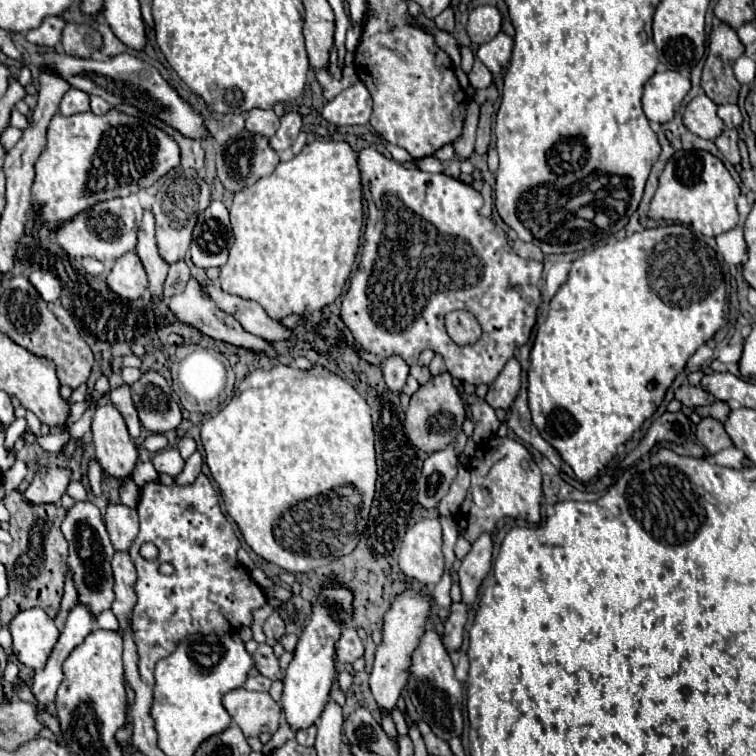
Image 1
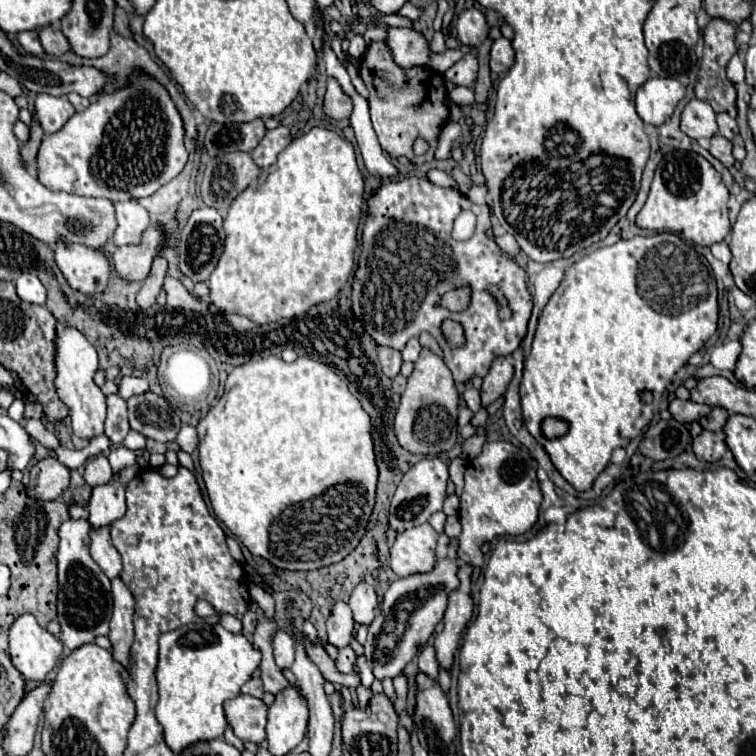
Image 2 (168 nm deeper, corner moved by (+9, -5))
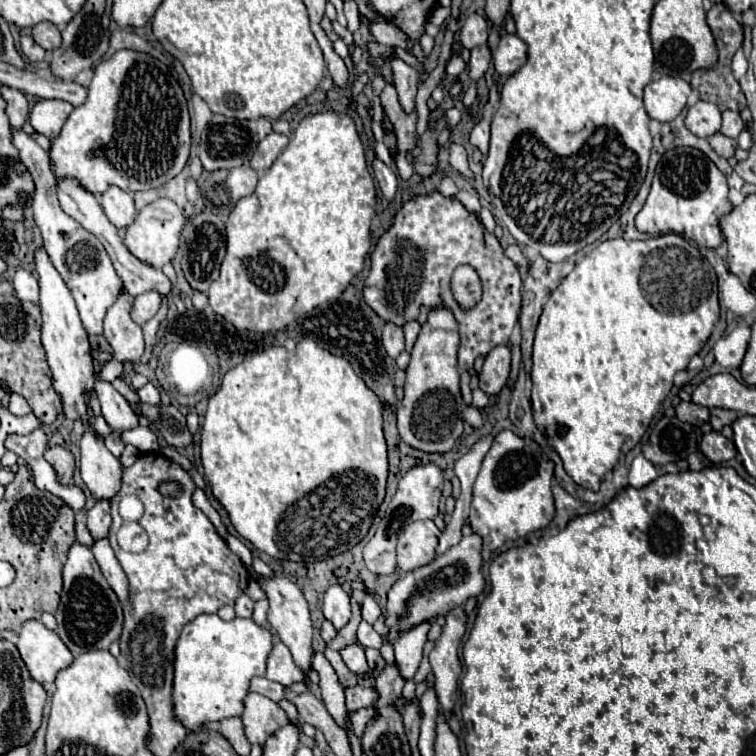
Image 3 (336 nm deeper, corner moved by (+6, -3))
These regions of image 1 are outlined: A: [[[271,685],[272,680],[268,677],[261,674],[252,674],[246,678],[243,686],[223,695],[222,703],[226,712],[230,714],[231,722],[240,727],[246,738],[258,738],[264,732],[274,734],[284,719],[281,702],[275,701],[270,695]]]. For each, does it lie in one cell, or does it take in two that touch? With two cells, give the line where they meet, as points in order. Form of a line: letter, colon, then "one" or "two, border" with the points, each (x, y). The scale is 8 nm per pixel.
A: two, border (242, 687), (249, 690), (268, 692)

